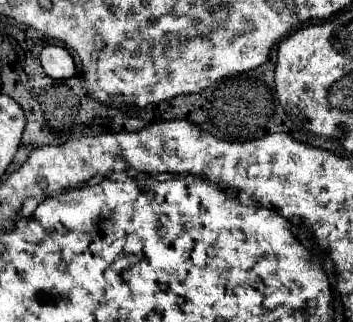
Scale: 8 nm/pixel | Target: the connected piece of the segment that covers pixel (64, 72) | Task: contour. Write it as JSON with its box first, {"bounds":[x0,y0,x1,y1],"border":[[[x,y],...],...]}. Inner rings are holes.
{"bounds":[40,45,76,79],"border":[[[46,45],[40,51],[40,63],[46,75],[50,75],[52,79],[68,79],[76,71],[72,55],[60,45]]]}

